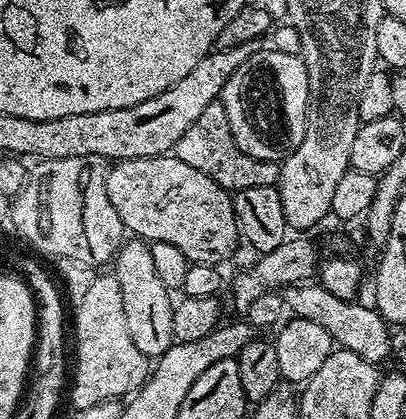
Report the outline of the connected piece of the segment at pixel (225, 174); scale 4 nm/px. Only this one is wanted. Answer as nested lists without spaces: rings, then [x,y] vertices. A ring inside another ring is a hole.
[[[220,103],[208,105],[198,115],[196,121],[192,122],[183,135],[175,141],[172,153],[180,161],[184,161],[184,165],[192,165],[192,169],[200,169],[200,173],[212,177],[214,183],[225,187],[231,193],[240,189],[273,187],[278,181],[279,164],[248,157],[248,153],[244,153],[236,145],[227,115]]]

